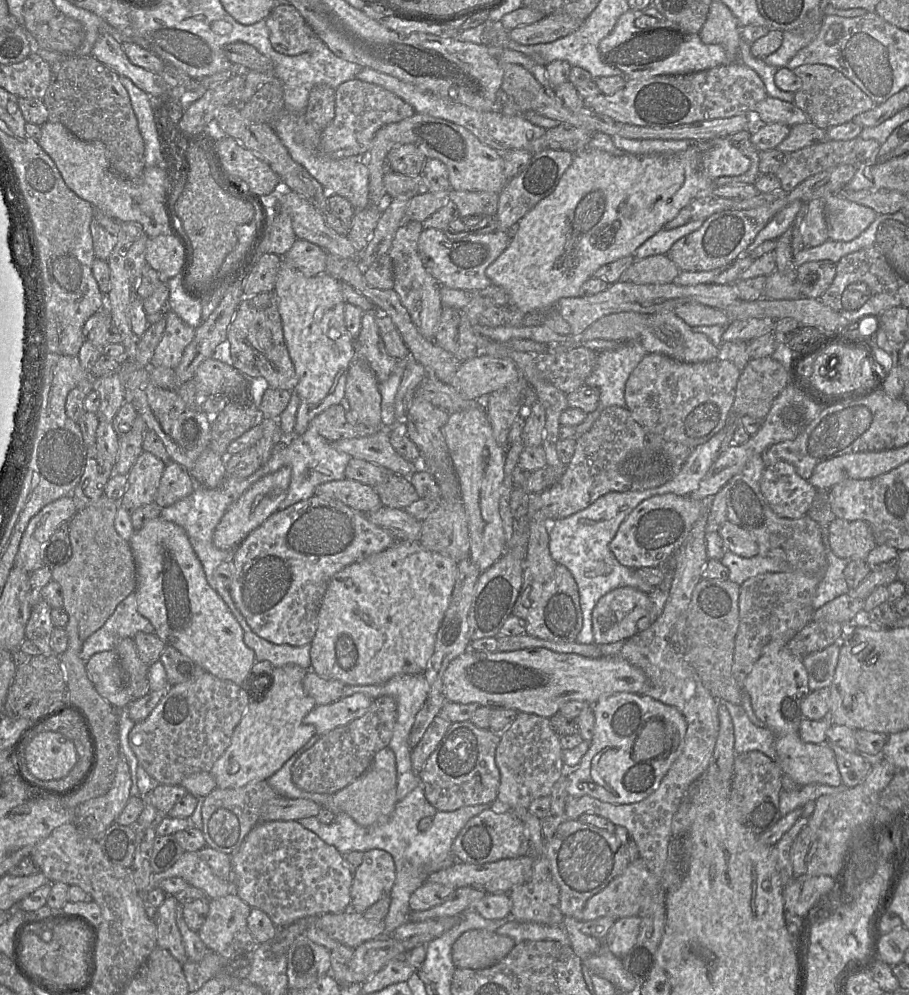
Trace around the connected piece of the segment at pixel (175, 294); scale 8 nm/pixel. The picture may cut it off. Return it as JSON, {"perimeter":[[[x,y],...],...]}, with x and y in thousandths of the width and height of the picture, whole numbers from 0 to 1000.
{"perimeter":[[[197,276],[184,282],[186,289],[186,311],[194,315],[205,326],[218,330],[223,324],[222,302],[208,298],[201,291]]]}

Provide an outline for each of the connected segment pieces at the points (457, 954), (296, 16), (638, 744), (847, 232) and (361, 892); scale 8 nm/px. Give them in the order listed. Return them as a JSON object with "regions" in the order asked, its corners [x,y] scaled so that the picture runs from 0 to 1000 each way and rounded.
{"regions":[[[[532,934],[508,938],[497,951],[502,973],[532,974],[552,965],[568,948],[559,941]]],[[[321,5],[303,6],[292,20],[303,51],[325,56],[343,49],[347,33]]],[[[715,723],[697,747],[695,763],[699,765],[722,763],[732,757],[733,740],[732,727],[725,723]]],[[[919,195],[908,200],[906,217],[911,240],[935,243],[956,228],[965,214]]],[[[420,853],[400,856],[396,870],[388,878],[385,914],[398,918],[420,902],[428,899],[436,884],[433,863]]]]}

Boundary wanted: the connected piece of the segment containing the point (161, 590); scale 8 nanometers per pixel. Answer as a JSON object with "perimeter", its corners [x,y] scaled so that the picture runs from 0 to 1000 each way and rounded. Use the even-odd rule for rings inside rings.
{"perimeter":[[[175,520],[147,534],[142,543],[151,568],[151,612],[171,632],[171,637],[183,647],[193,650],[201,658],[227,675],[245,683],[270,689],[277,681],[276,672],[282,665],[281,655],[268,646],[268,635],[251,609],[227,583],[223,569],[217,560],[206,536],[199,529]]]}

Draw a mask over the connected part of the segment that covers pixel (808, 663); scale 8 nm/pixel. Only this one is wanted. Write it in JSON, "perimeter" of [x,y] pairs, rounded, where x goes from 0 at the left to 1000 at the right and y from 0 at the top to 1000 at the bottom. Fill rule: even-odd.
{"perimeter":[[[924,645],[883,661],[892,694],[912,691],[919,679],[924,655]]]}

